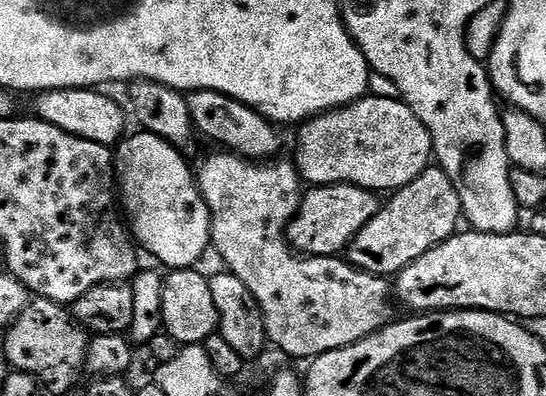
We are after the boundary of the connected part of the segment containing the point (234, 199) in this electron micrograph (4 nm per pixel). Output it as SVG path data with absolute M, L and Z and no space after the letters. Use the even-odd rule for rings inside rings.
M235 152L212 154L200 170L195 171L196 184L208 205L212 217L214 250L220 253L231 274L242 280L253 293L264 314L267 341L292 358L311 360L338 348L346 348L387 326L393 317L388 303L390 282L387 277L357 270L340 256L313 258L297 254L288 241L288 225L298 212L302 197L300 171L291 161L253 160Z

